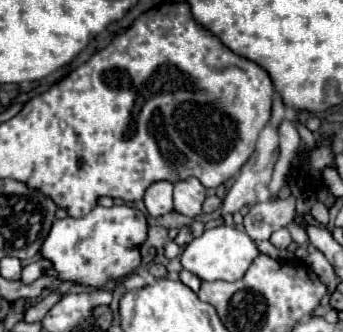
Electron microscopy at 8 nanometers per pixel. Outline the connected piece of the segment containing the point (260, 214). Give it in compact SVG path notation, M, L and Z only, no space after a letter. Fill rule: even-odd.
M295 196L289 198L277 198L275 202L263 202L263 204L253 204L251 210L243 218L245 232L253 240L269 240L269 236L285 228L287 224L293 222L295 214Z

